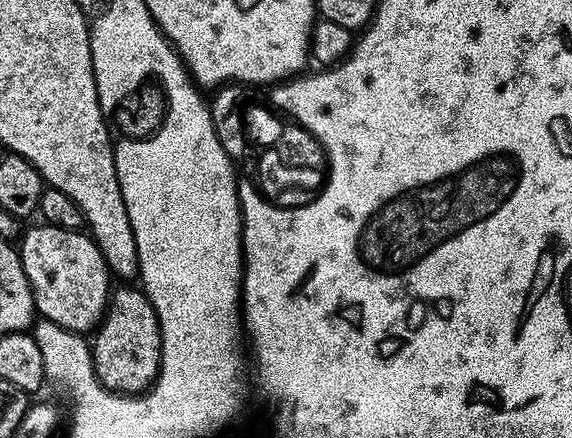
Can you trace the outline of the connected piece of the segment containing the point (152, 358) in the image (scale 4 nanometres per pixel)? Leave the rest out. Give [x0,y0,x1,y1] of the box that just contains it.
[92,286,161,394]

